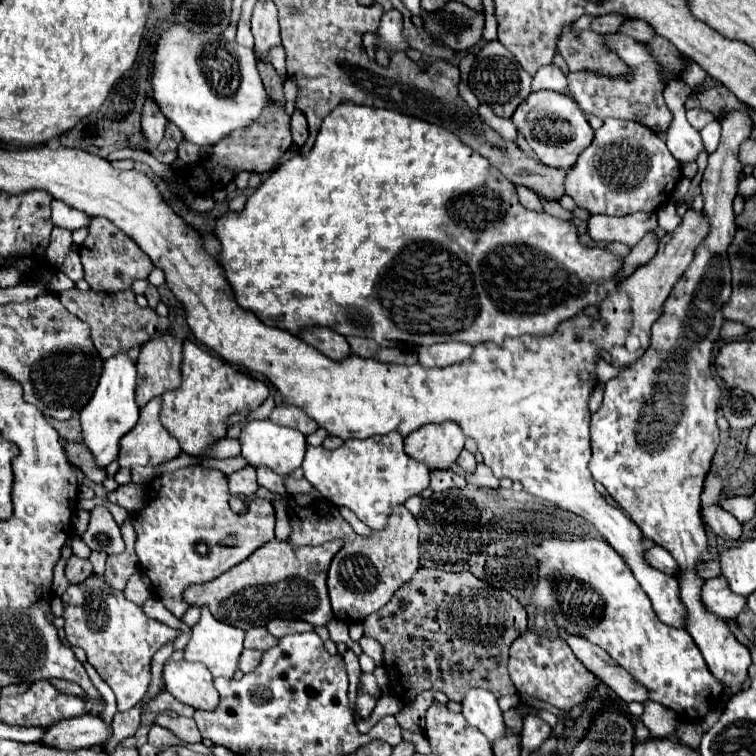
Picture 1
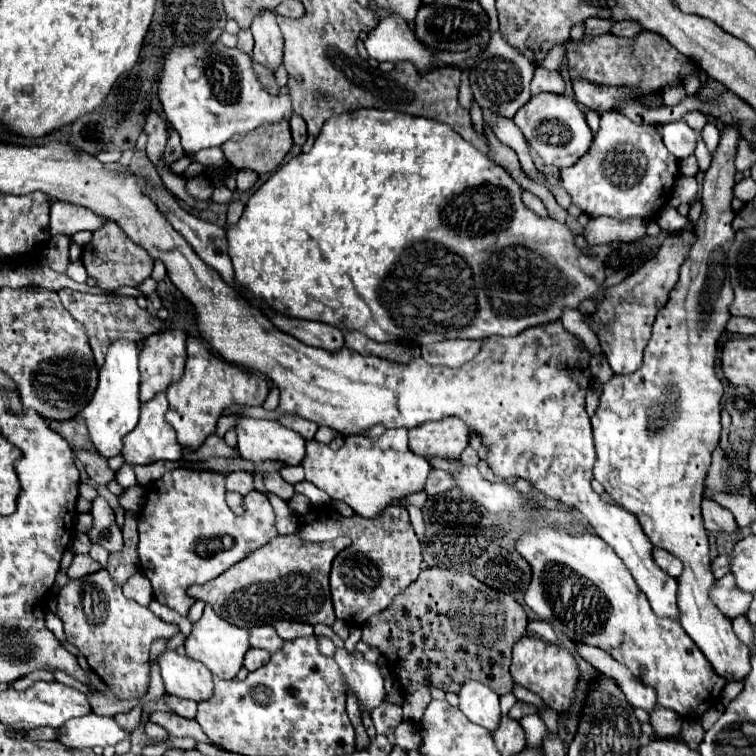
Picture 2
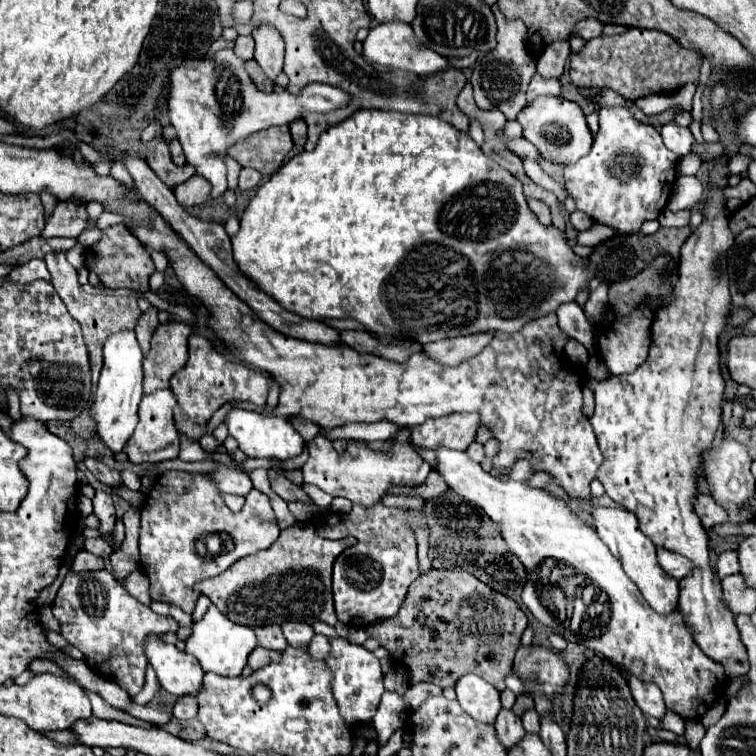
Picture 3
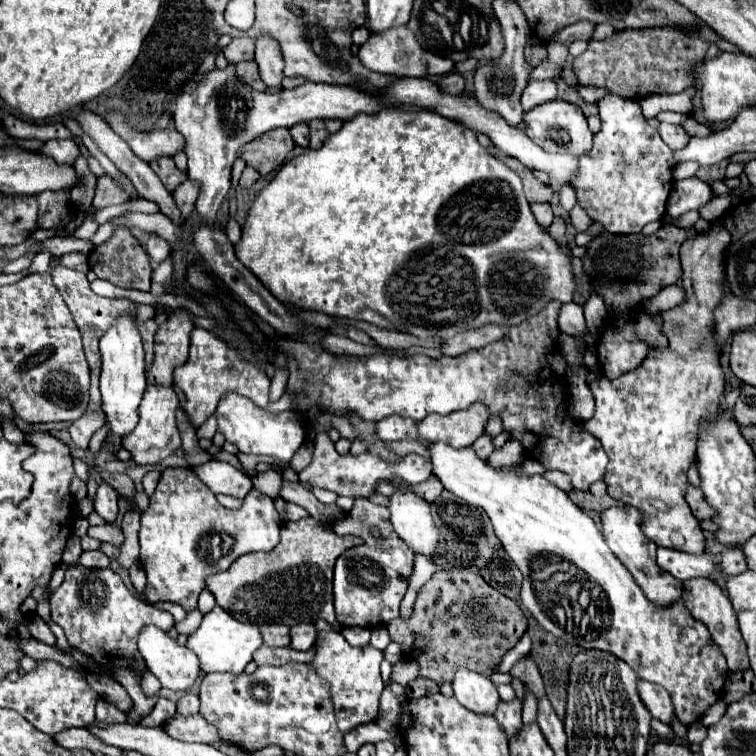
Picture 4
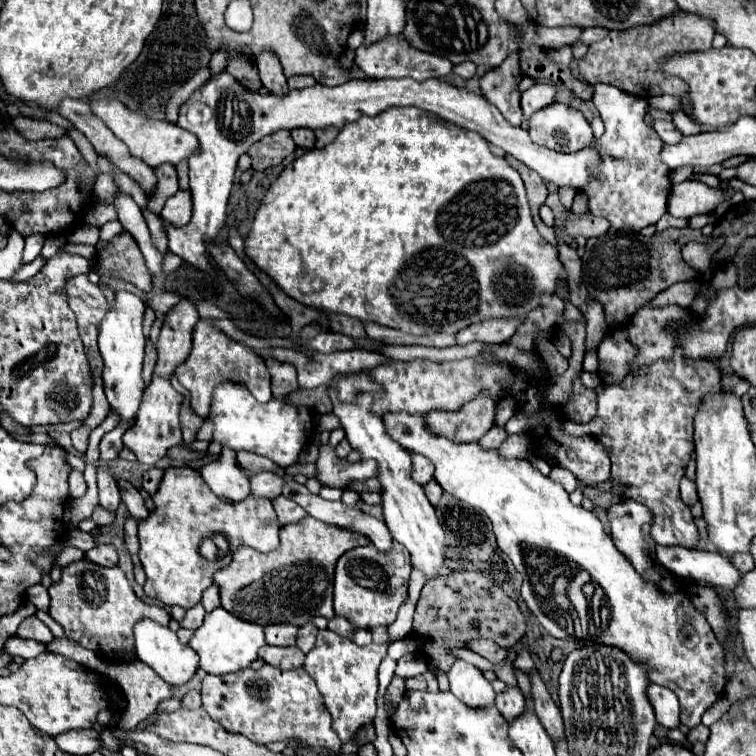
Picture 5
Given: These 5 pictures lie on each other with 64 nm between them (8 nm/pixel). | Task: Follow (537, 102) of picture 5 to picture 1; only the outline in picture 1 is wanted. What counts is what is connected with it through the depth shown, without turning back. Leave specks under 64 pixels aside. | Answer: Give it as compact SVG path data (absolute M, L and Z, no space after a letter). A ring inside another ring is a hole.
M544 66L536 72L536 76L532 78L532 90L554 90L554 92L566 92L568 84L566 84L566 76L564 72L556 66Z

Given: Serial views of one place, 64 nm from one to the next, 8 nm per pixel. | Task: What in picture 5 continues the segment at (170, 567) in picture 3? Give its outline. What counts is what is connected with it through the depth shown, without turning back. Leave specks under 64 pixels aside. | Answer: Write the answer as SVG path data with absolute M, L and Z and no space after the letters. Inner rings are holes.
M190 466L166 468L158 492L152 496L154 510L146 520L140 520L140 562L146 570L144 592L162 604L176 604L182 608L192 608L200 602L202 592L212 586L212 574L228 566L232 554L248 542L248 546L272 552L278 546L278 516L268 498L248 496L242 502L224 504L218 496L200 480L200 472ZM212 534L222 534L228 540L228 554L220 560L206 560L200 554L200 544Z

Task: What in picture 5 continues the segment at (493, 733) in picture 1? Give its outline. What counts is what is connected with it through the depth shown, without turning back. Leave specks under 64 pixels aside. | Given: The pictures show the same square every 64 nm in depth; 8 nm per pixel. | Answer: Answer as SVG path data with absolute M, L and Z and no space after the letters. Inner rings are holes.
M456 660L456 664L448 672L448 680L450 692L470 708L486 708L492 706L496 700L492 684L476 666L464 660Z

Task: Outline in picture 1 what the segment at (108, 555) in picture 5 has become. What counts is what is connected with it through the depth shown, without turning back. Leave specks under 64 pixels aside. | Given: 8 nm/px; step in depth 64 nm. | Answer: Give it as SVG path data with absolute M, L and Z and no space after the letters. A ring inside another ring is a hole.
M72 556L68 560L68 564L66 564L64 574L66 574L66 580L70 584L80 584L80 582L84 582L92 574L92 564L90 564L90 560L82 560L82 558Z

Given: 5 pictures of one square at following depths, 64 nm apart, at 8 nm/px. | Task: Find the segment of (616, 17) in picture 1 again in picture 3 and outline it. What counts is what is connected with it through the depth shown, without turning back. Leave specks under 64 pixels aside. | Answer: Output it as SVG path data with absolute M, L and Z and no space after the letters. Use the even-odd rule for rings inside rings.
M588 18L588 20L580 20L580 24L576 24L574 32L578 32L584 40L590 40L590 38L602 36L602 28L604 28L604 24L600 20Z

